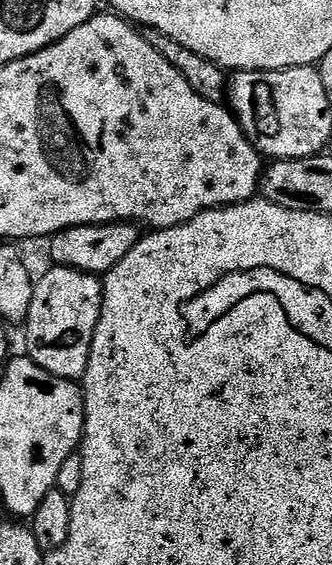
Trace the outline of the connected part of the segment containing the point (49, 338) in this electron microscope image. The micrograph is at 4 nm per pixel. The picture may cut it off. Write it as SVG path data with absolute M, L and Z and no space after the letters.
M62 265L49 267L49 270L42 277L36 278L29 314L23 322L25 345L29 348L26 349L29 358L35 363L39 363L39 367L43 367L43 371L51 371L51 375L59 375L68 381L84 378L91 355L91 343L95 335L95 327L101 318L101 304L104 298L105 286L98 274L75 271Z

